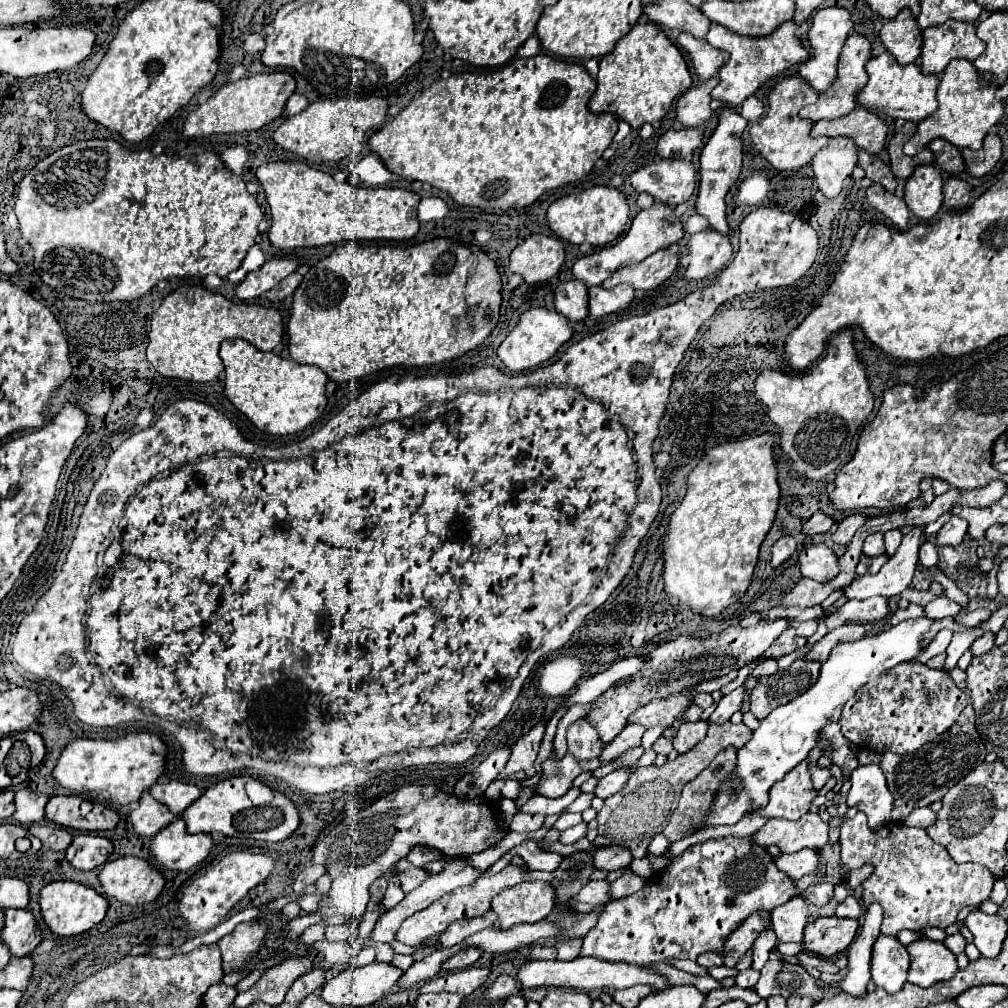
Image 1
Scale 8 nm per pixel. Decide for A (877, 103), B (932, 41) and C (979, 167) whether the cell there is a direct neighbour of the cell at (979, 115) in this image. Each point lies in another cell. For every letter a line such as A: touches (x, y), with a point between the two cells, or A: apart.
A: touches (936, 101)
B: touches (955, 59)
C: touches (975, 149)

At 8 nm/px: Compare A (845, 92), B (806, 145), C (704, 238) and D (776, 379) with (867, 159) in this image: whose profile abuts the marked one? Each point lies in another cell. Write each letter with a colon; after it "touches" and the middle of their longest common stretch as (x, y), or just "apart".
A: apart
B: apart
C: apart
D: apart

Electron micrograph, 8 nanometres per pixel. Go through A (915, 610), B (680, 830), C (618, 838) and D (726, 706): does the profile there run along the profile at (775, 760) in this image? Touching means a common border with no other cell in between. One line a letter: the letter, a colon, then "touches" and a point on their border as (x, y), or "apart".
A: touches (906, 620)
B: touches (718, 788)
C: touches (747, 741)
D: apart

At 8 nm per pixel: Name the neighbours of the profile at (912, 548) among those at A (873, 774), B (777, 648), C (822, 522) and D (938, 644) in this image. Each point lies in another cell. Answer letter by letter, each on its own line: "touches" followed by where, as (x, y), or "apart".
A: apart
B: apart
C: apart
D: apart

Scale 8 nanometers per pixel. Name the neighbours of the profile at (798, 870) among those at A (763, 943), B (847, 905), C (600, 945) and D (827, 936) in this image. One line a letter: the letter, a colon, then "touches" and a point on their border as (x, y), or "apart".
A: apart
B: apart
C: touches (783, 871)
D: apart

